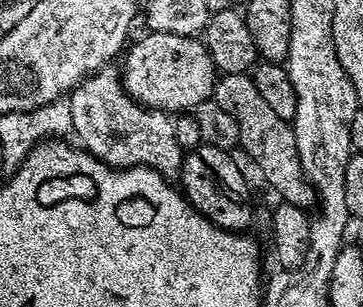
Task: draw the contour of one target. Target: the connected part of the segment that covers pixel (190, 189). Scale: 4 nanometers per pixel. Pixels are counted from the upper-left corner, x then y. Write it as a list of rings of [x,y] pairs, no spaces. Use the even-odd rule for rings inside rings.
[[[216,144],[198,146],[196,152],[183,157],[180,186],[191,204],[210,222],[225,230],[242,232],[254,218],[254,206],[250,203],[250,186],[232,155],[230,150],[222,150]]]

